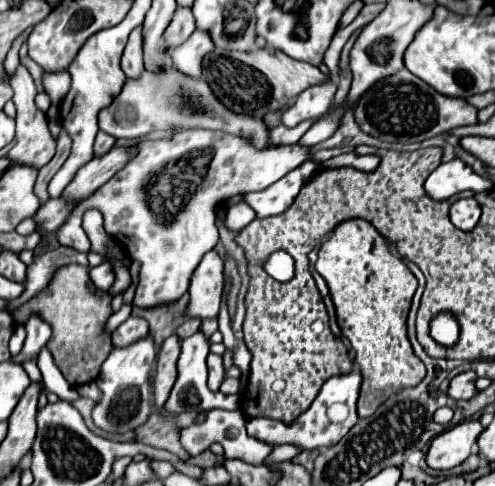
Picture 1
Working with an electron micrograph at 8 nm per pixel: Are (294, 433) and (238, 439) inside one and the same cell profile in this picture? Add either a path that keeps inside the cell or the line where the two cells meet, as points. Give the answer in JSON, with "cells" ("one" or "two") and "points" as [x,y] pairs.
{"cells":"two","points":[[247,421],[247,433],[250,436],[252,436],[252,438],[255,438],[256,440],[261,440],[266,444],[271,444],[273,447]]}

